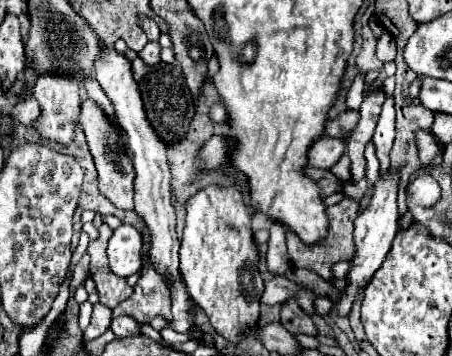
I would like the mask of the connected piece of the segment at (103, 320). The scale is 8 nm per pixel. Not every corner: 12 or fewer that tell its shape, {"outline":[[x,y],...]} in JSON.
{"outline":[[95,303],[87,339],[95,339],[111,323],[111,309]]}

